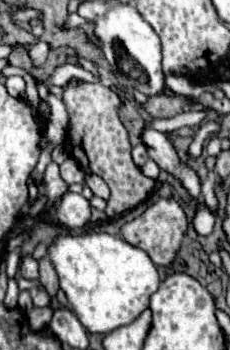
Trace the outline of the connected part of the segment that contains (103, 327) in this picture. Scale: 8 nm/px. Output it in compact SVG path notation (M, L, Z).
M109 233L57 235L47 249L63 293L73 313L89 333L109 333L121 325L129 325L149 307L149 297L157 291L161 279L149 255Z

